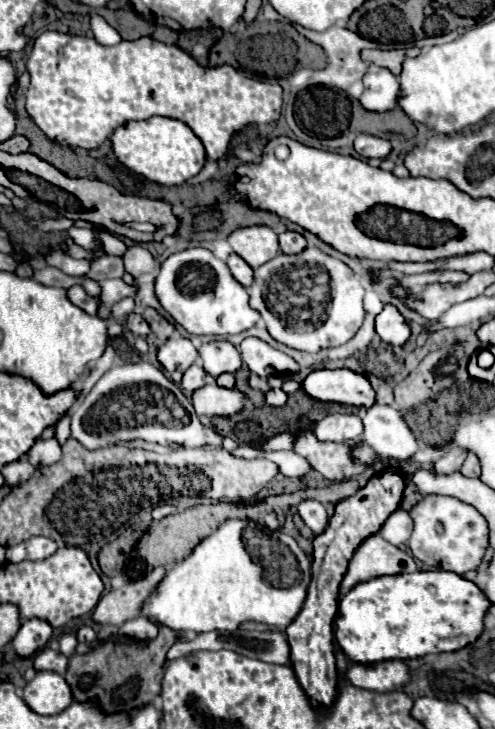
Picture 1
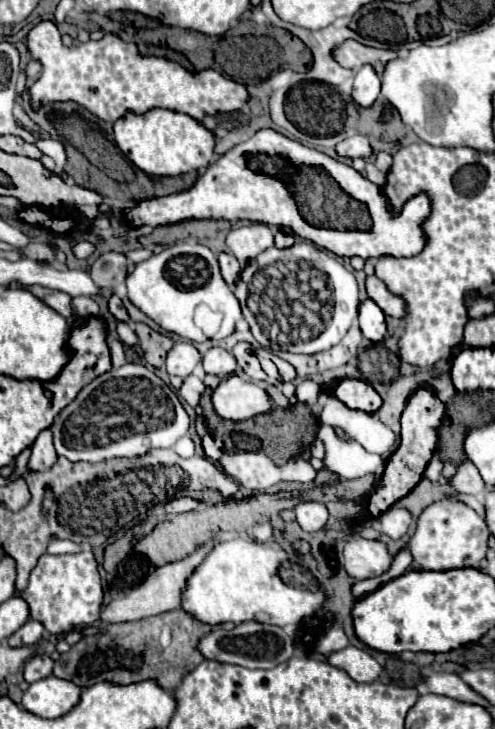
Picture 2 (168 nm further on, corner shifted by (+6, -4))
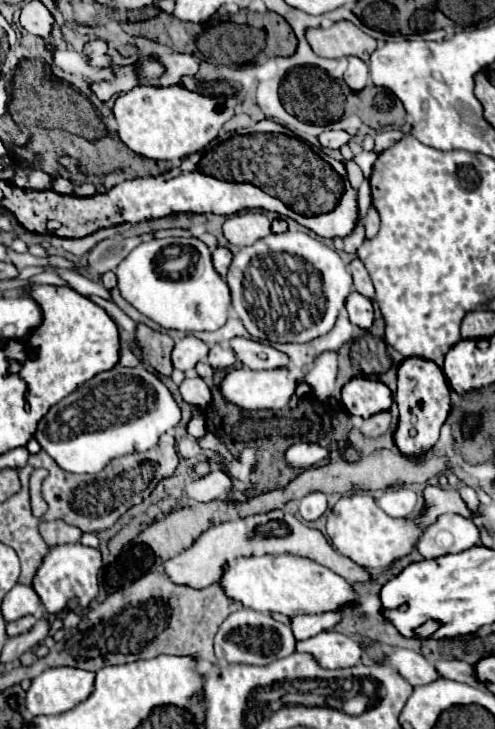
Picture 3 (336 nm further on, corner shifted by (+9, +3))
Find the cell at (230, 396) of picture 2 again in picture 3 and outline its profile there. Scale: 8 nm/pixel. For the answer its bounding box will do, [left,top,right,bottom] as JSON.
[221,367,299,409]

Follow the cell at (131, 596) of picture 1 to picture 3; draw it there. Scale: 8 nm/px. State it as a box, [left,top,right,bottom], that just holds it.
[165,509,371,589]

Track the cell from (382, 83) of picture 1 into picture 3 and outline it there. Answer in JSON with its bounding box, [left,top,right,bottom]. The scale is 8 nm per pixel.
[343,57,369,91]

